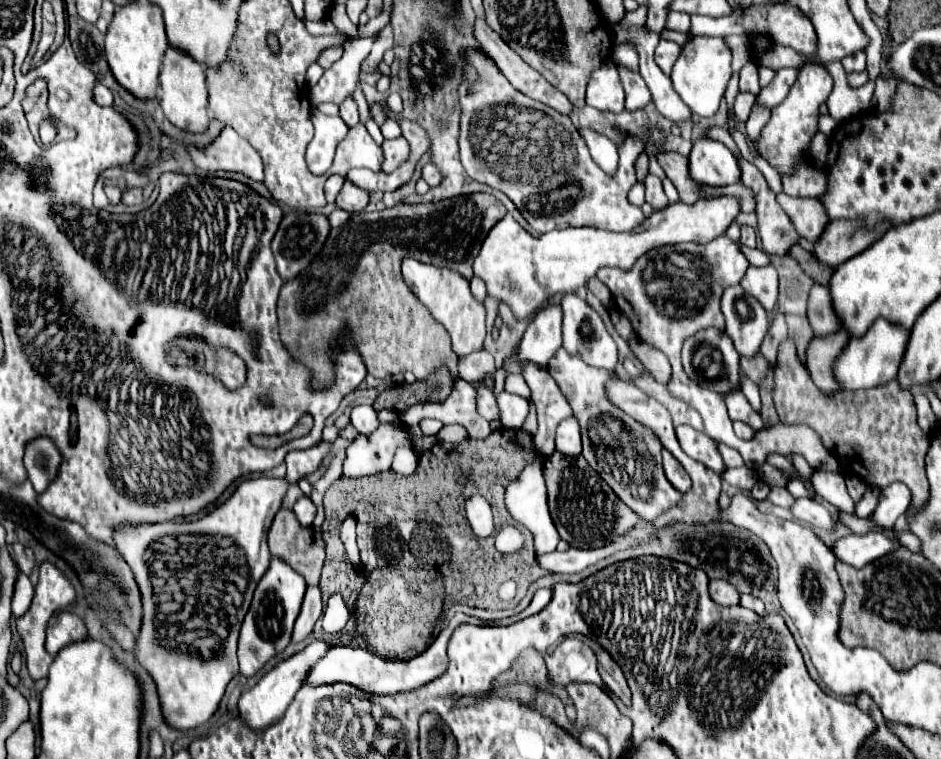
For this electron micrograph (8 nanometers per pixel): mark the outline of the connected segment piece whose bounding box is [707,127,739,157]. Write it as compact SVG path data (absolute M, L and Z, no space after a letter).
M711 127L711 129L707 131L707 137L709 137L709 139L715 139L715 141L721 141L723 145L727 145L727 147L735 153L735 157L739 157L739 149L737 149L733 137L729 135L729 131L725 131L725 129L721 129L721 127Z

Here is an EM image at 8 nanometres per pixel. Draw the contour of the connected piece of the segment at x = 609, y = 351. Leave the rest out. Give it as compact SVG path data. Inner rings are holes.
M575 293L565 295L563 303L563 349L571 355L579 355L585 363L593 365L593 367L601 367L605 371L615 373L615 365L617 365L617 345L611 339L611 335L607 333L601 317L597 315L597 311L593 311L585 299L579 299Z

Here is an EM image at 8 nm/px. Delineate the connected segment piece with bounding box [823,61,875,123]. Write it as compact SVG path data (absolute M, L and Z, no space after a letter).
M831 61L831 63L825 63L823 67L833 77L833 83L835 83L833 93L827 99L827 107L829 107L831 117L837 123L845 123L845 121L851 121L855 115L865 113L865 109L871 103L875 83L869 81L859 89L851 89L847 85L847 73L845 73L841 61Z

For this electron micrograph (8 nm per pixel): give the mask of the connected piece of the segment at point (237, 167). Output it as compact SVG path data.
M225 127L221 137L207 149L189 147L189 153L203 177L215 177L217 171L229 171L241 173L253 181L263 181L261 157L231 127Z

